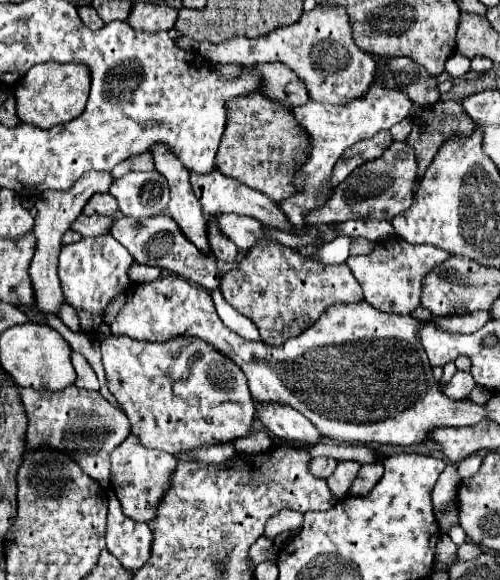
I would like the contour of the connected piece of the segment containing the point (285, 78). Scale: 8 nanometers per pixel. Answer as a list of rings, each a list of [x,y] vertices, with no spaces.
[[[261,64],[251,68],[263,74],[263,92],[267,98],[291,106],[301,106],[309,102],[309,92],[305,88],[305,82],[285,64]]]

